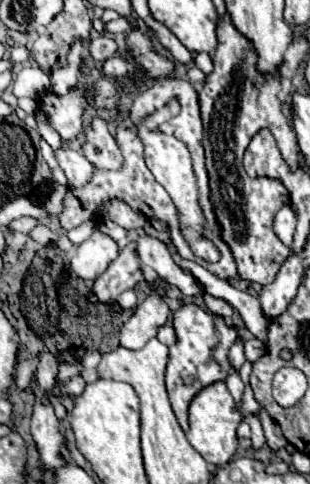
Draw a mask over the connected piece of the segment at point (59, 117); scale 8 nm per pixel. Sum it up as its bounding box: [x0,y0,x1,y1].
[39,88,85,142]

